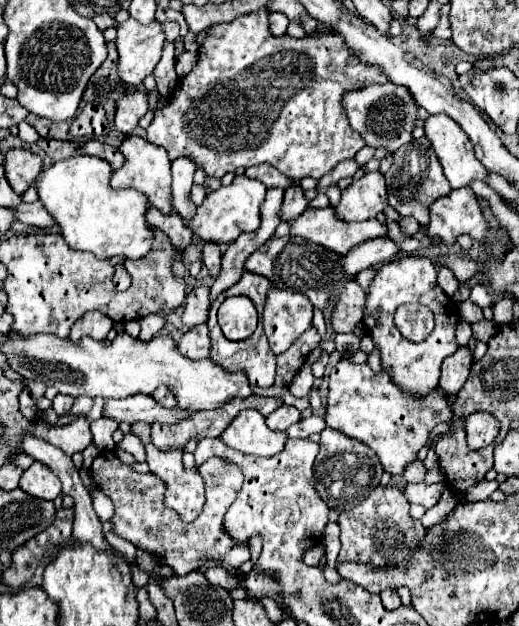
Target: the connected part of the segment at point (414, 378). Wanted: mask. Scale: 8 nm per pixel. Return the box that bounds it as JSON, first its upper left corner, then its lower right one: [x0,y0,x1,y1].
[362,256,458,396]

